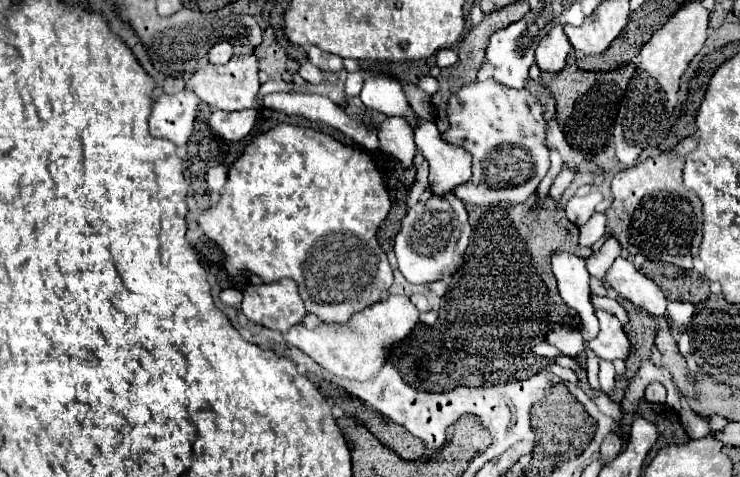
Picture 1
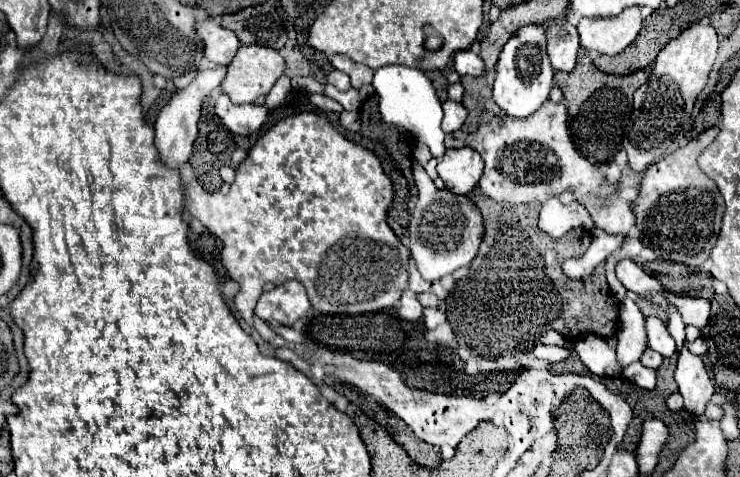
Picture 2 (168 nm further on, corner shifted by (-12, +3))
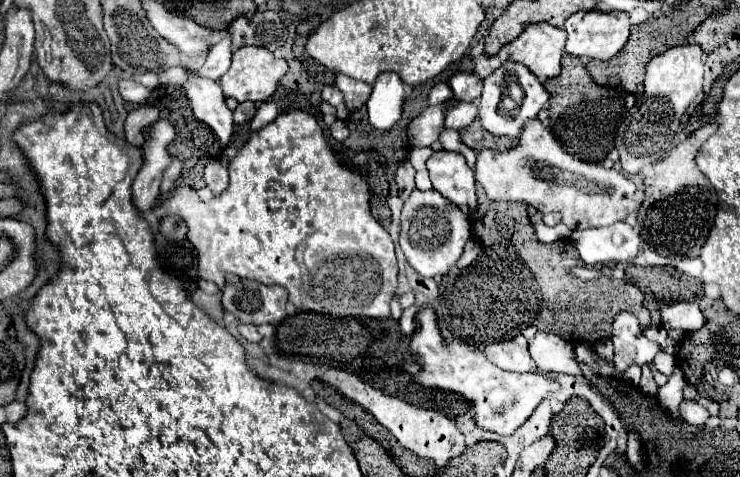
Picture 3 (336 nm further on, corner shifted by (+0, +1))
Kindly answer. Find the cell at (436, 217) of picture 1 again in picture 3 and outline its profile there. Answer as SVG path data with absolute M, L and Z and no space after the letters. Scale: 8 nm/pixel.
M414 189L404 201L400 223L402 223L400 247L408 263L422 277L448 275L450 269L460 259L466 241L470 239L470 223L466 213L462 213L458 205L454 205L434 189L430 191Z

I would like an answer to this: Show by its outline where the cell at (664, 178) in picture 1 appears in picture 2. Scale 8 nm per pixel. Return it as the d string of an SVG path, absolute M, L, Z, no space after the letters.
M716 127L708 129L686 147L676 149L666 159L648 167L640 183L640 195L634 201L636 225L642 231L642 243L654 249L660 259L698 267L710 257L712 245L718 239L724 215L724 199L716 183L702 173L696 163L698 155L716 137L716 131Z

